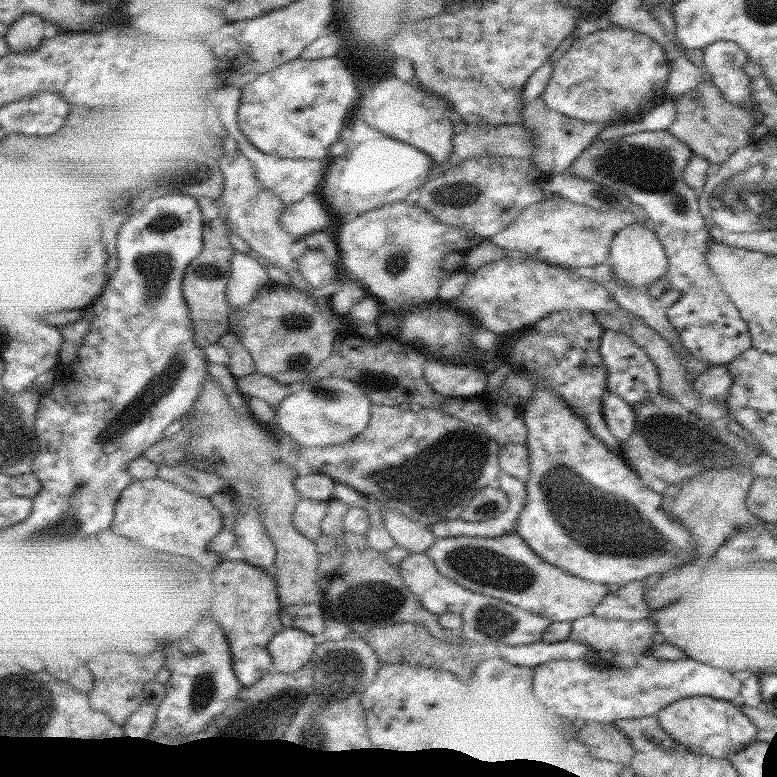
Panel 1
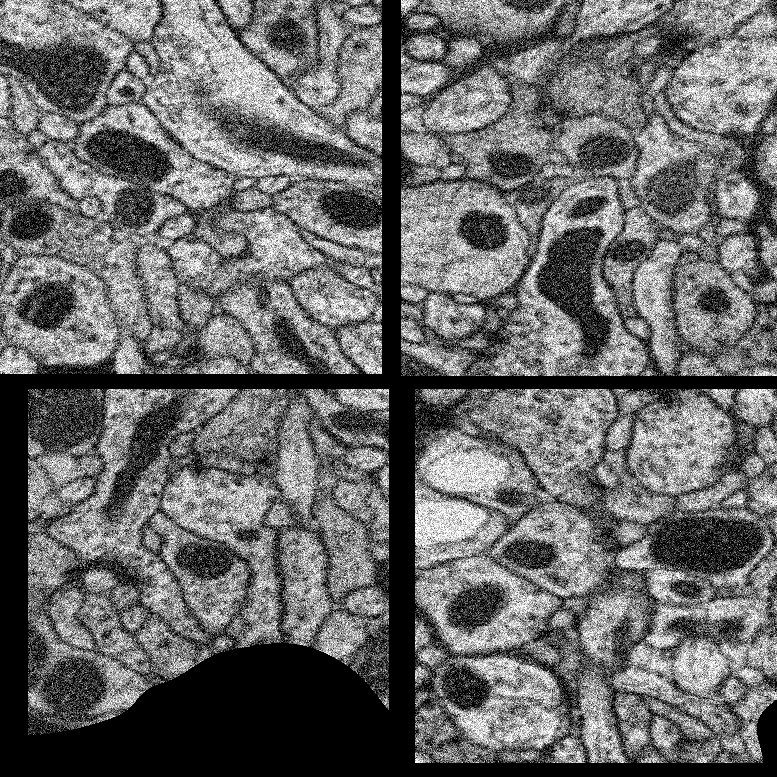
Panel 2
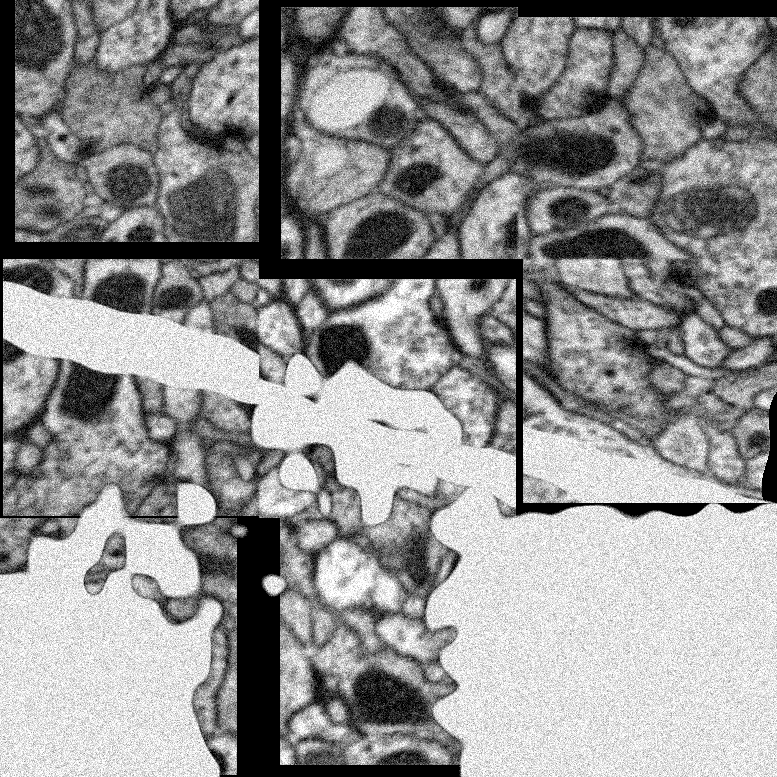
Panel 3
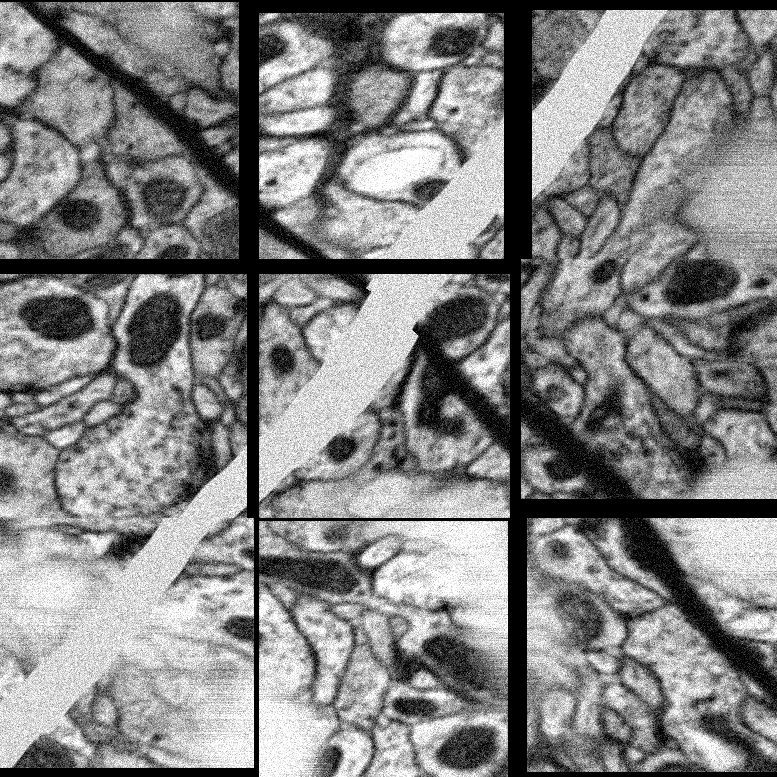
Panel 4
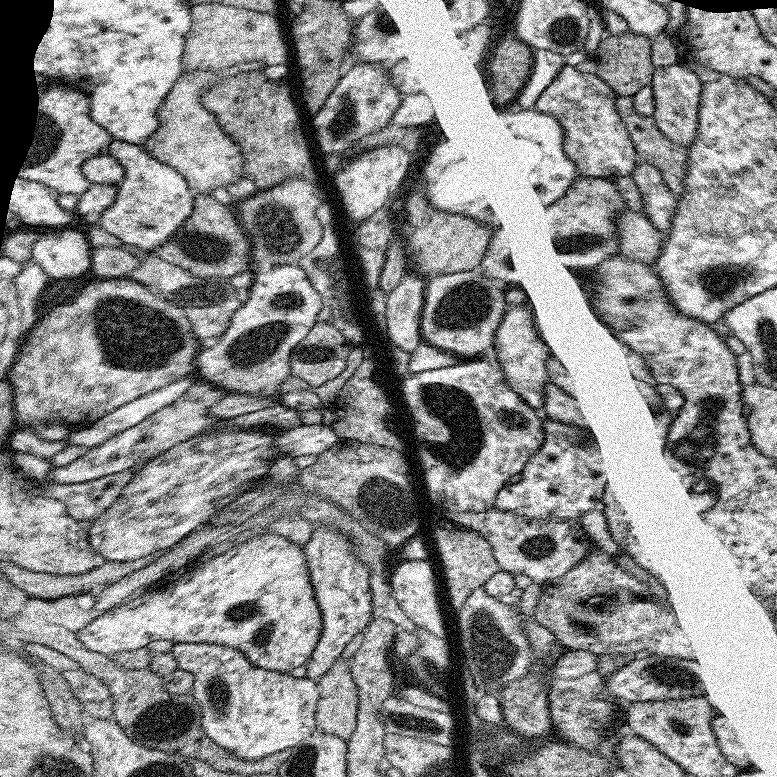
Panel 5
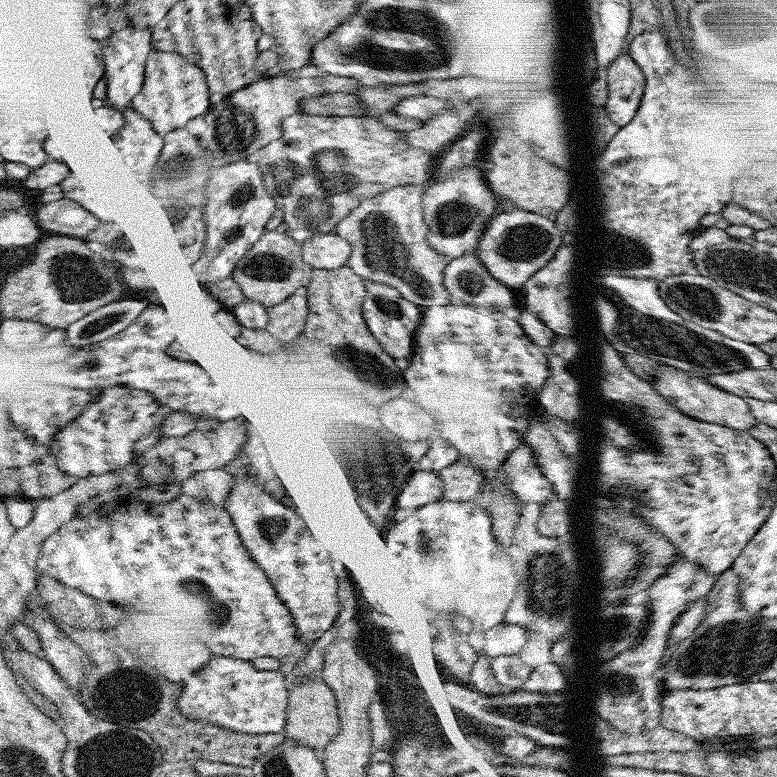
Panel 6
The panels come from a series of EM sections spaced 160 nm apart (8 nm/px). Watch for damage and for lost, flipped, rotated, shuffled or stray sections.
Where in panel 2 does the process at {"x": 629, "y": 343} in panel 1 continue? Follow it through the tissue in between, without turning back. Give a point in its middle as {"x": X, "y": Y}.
{"x": 666, "y": 738}

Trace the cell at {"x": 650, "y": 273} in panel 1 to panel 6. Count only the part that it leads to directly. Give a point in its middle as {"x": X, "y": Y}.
{"x": 700, "y": 399}

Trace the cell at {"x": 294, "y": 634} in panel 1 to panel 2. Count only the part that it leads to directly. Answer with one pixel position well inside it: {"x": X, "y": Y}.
{"x": 344, "y": 635}

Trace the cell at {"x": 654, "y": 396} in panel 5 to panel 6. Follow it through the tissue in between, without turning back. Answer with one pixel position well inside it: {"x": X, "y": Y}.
{"x": 552, "y": 294}

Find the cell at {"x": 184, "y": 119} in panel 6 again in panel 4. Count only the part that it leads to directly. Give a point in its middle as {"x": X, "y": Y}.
{"x": 76, "y": 93}

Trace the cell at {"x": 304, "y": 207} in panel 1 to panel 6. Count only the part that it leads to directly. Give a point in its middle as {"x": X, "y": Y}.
{"x": 390, "y": 251}

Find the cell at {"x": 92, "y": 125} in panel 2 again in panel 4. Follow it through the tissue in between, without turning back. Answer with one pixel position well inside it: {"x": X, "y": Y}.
{"x": 566, "y": 557}

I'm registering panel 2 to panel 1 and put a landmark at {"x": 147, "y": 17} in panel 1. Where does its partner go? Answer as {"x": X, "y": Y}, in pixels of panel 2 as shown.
{"x": 576, "y": 7}

